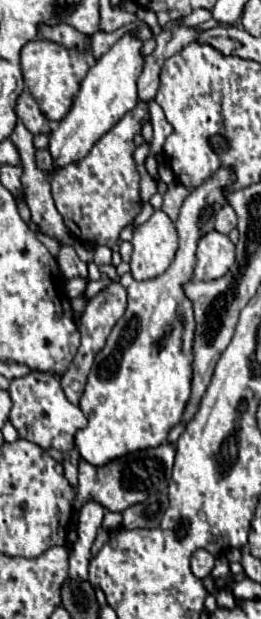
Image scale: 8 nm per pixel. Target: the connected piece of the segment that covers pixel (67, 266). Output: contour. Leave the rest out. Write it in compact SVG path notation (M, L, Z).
M62 246L60 256L58 256L58 262L60 262L60 270L62 270L62 274L64 274L66 280L76 278L76 276L80 276L80 278L84 278L84 280L88 278L86 262L82 262L82 260L78 258L78 254L74 252L72 246Z

